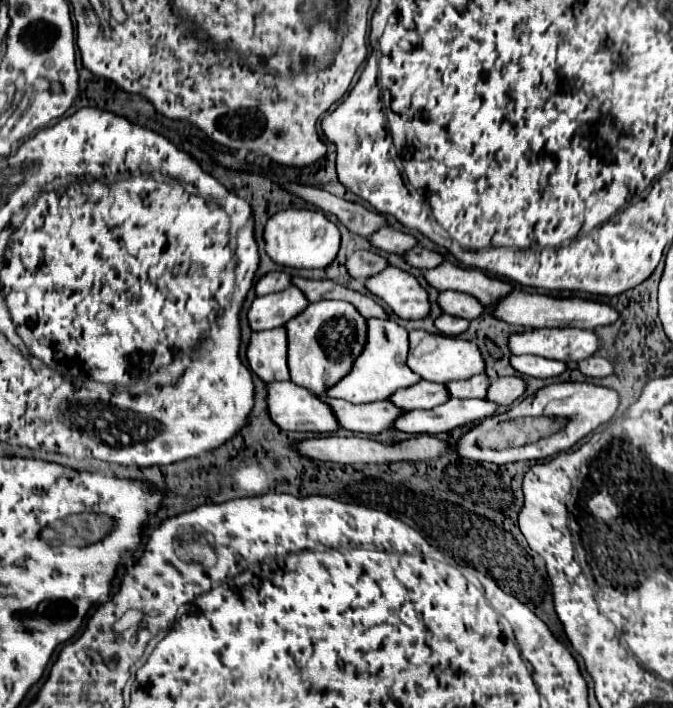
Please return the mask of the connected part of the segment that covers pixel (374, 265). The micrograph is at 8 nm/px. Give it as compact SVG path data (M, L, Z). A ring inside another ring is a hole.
M353 251L345 263L347 273L355 279L367 279L369 275L383 271L387 265L389 263L373 251Z

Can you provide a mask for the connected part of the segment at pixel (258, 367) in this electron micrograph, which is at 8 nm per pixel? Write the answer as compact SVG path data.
M283 327L253 333L247 345L247 361L253 373L265 381L287 381L287 333Z

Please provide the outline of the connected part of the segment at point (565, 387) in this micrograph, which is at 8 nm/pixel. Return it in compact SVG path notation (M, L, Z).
M553 383L547 385L543 389L539 389L535 395L525 397L517 407L499 413L499 419L515 419L515 417L559 417L563 419L563 427L549 435L543 437L535 443L527 443L521 447L513 447L513 449L501 449L501 451L493 451L493 449L479 449L477 445L473 445L471 441L463 441L463 437L451 445L451 449L455 449L455 453L459 457L467 457L473 461L487 461L487 463L495 463L495 465L505 465L505 463L515 463L515 461L537 461L537 459L547 459L553 457L561 451L571 449L577 441L581 441L583 437L587 437L591 431L595 431L599 425L607 423L615 411L619 407L619 395L615 395L615 391L609 391L605 387L599 385L591 385L591 383Z

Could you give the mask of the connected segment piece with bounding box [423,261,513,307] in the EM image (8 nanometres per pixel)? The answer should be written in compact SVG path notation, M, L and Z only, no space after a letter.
M449 261L433 269L427 269L423 275L425 275L425 281L437 291L453 289L453 291L467 293L467 295L473 295L477 301L481 301L481 305L485 307L487 305L491 307L503 295L513 291L513 287L501 279L489 277L479 269L465 269L465 267L453 265Z

